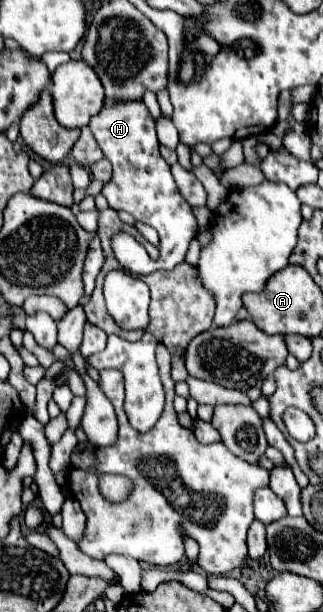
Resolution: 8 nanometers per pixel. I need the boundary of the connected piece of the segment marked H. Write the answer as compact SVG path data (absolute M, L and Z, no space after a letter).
M119 101L105 105L95 117L91 117L89 127L103 149L105 157L113 165L113 177L103 187L103 195L111 209L123 209L135 217L135 221L147 223L159 233L161 255L153 269L173 269L185 261L189 243L197 235L197 219L189 203L181 197L169 165L155 149L155 123L143 101Z

